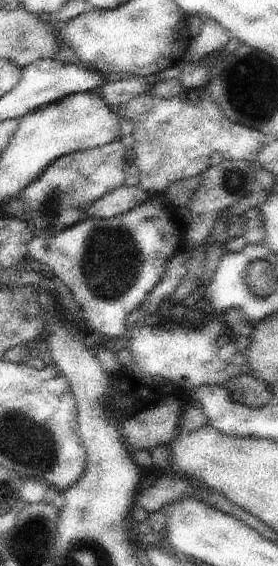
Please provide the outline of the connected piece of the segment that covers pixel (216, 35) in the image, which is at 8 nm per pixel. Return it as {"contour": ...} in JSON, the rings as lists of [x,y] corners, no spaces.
{"contour":[[[201,16],[202,28],[198,37],[188,47],[187,58],[194,63],[200,63],[210,53],[216,53],[220,49],[226,49],[228,41],[232,39],[231,33],[218,25],[216,21]]]}

